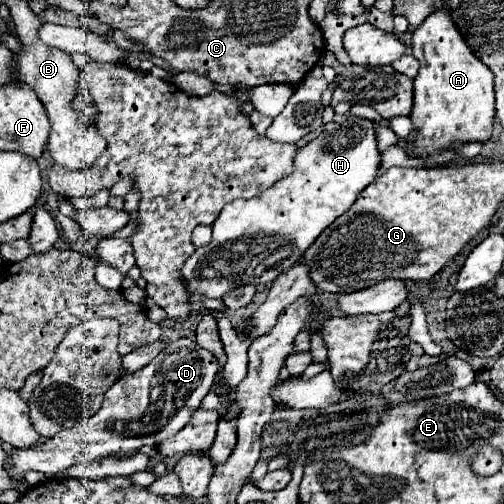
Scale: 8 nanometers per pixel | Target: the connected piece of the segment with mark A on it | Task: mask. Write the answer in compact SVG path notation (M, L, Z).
M442 8L434 14L430 14L424 24L412 34L412 54L420 62L420 72L414 78L414 108L410 112L412 126L416 130L414 138L408 138L408 146L412 152L408 156L418 156L424 158L424 166L436 168L436 166L446 166L452 160L460 158L460 154L454 150L454 142L468 144L468 142L486 142L492 136L492 126L494 126L494 76L492 72L476 60L468 44L464 44L464 38L460 32L454 28L452 18L448 16L448 8Z

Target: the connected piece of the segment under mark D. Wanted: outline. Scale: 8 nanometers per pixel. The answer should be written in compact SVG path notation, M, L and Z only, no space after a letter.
M190 338L170 342L148 366L140 372L122 376L106 394L102 408L96 416L74 428L60 430L54 438L36 444L28 450L12 450L6 454L6 472L14 480L24 480L26 472L36 470L46 478L54 478L58 472L76 466L80 462L100 460L104 456L134 454L146 444L158 446L164 438L180 432L200 402L210 392L218 374L218 362L212 352L200 348Z

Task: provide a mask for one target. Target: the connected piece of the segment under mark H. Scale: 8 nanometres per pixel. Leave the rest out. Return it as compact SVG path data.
M346 116L346 120L332 120L322 128L324 132L320 136L316 136L296 152L292 174L278 180L272 188L264 190L252 200L234 200L222 208L216 224L212 226L212 242L198 248L184 264L182 276L190 292L198 296L220 298L236 286L272 282L276 276L300 262L306 248L322 234L322 230L328 228L338 216L348 212L360 192L370 182L374 182L380 172L380 150L376 142L374 122L358 116Z

